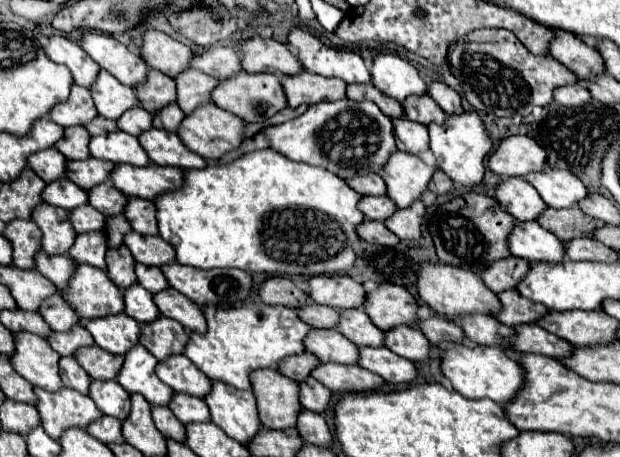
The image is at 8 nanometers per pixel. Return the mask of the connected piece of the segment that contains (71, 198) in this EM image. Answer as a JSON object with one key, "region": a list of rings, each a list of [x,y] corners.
{"region":[[[64,178],[54,184],[48,184],[46,190],[42,192],[42,198],[44,198],[44,202],[48,202],[52,206],[60,206],[68,212],[78,206],[88,204],[88,192],[74,186],[74,182],[64,180]]]}

